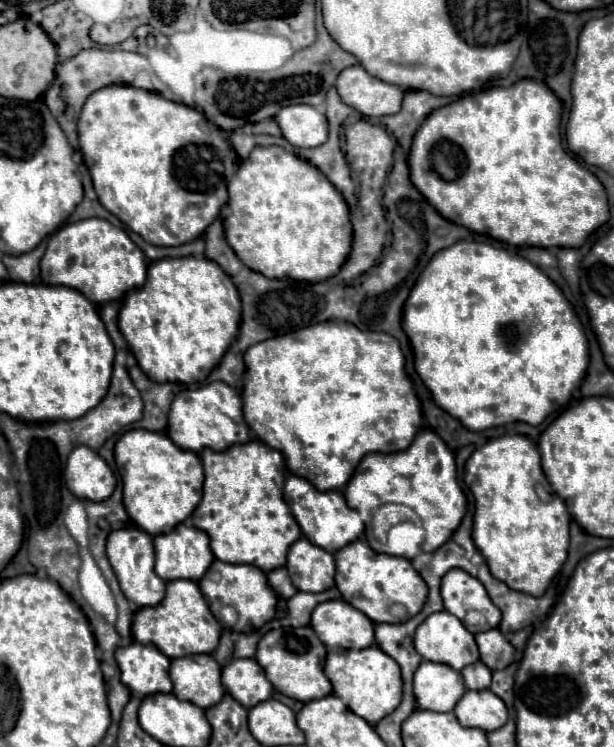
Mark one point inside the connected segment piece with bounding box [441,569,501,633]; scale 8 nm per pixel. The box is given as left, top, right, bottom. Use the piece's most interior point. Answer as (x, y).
(461, 593)

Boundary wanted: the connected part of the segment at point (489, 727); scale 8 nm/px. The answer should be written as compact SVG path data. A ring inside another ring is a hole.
M489 689L467 691L457 703L455 715L463 727L479 727L483 731L495 731L509 717L503 699Z

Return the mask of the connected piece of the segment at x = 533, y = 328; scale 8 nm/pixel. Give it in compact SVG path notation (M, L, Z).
M457 241L455 245L435 253L435 257L427 263L423 273L419 275L419 279L405 303L403 331L407 333L407 337L413 345L413 351L415 351L415 369L417 369L419 377L423 379L423 383L431 389L435 403L441 409L445 409L447 413L451 413L453 417L457 417L465 427L469 427L473 431L499 427L499 425L507 425L513 421L539 425L557 407L569 403L573 391L579 389L579 385L587 373L587 365L589 365L589 345L587 345L583 325L577 319L569 301L559 291L559 287L531 261L527 261L519 255L511 255L503 247L493 247L493 245L481 243L481 241Z

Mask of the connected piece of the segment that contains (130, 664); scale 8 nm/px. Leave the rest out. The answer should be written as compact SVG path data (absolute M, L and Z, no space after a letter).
M131 643L115 651L115 661L121 669L121 681L131 693L147 697L173 691L169 677L171 659L157 651L157 647Z

